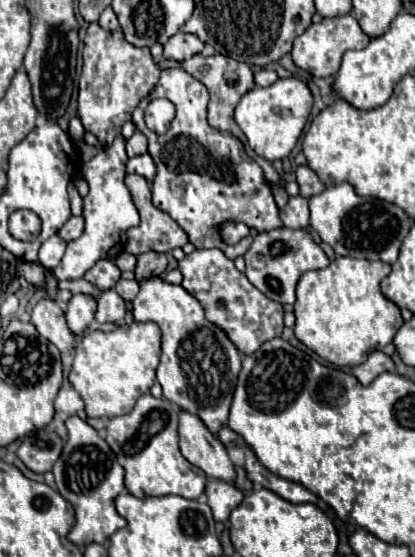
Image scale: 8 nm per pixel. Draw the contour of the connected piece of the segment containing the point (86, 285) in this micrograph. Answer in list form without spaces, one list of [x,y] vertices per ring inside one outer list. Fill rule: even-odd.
[[[80,278],[80,280],[58,282],[58,286],[60,286],[60,288],[68,288],[72,294],[76,294],[76,292],[84,292],[84,294],[92,294],[92,296],[98,294],[98,290],[96,290],[94,286],[90,286],[90,282],[86,282],[84,278]]]

